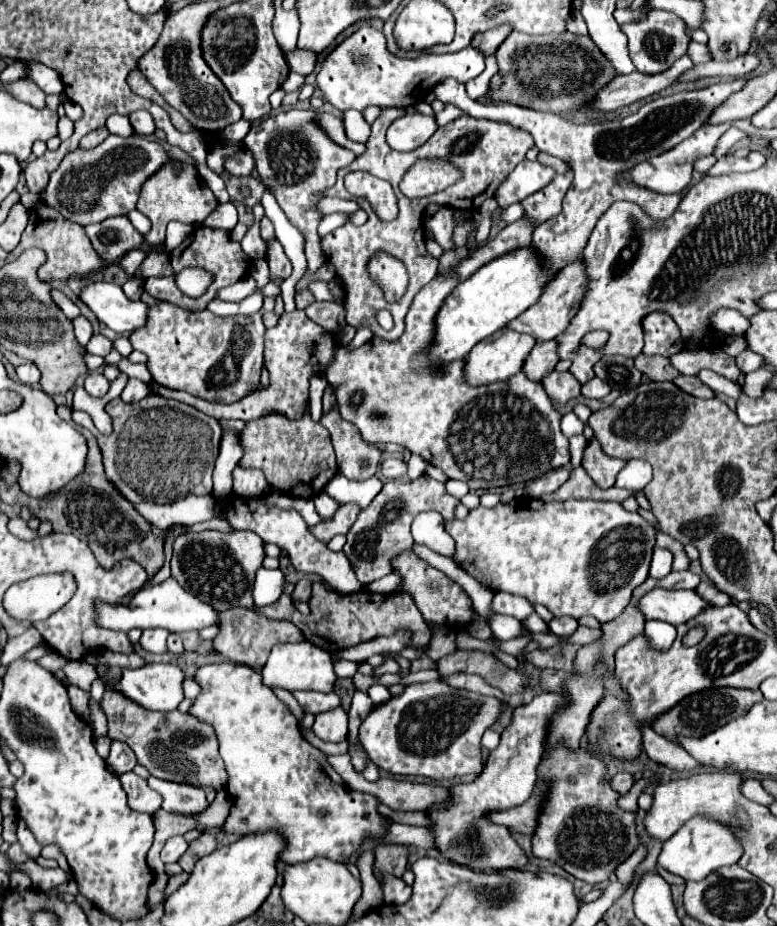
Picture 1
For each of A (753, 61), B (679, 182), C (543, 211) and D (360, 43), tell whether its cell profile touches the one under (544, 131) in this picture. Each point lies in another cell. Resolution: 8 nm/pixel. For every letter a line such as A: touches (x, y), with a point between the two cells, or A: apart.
A: touches (737, 77)
B: touches (657, 155)
C: touches (564, 195)
D: touches (447, 79)

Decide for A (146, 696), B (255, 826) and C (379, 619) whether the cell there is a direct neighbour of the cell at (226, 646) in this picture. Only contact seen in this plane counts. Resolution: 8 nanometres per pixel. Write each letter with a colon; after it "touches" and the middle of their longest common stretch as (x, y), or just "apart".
A: apart
B: touches (241, 663)
C: touches (301, 631)

